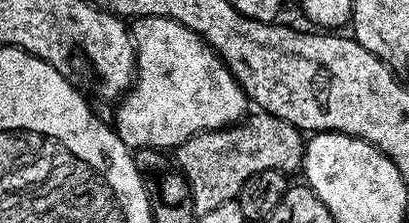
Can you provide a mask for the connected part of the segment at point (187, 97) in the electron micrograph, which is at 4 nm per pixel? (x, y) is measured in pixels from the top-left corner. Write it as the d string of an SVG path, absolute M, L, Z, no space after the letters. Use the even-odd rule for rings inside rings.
M138 16L131 21L130 31L136 46L136 78L115 105L114 121L114 131L129 150L175 150L200 132L227 128L245 119L250 101L244 88L194 30L170 18Z

